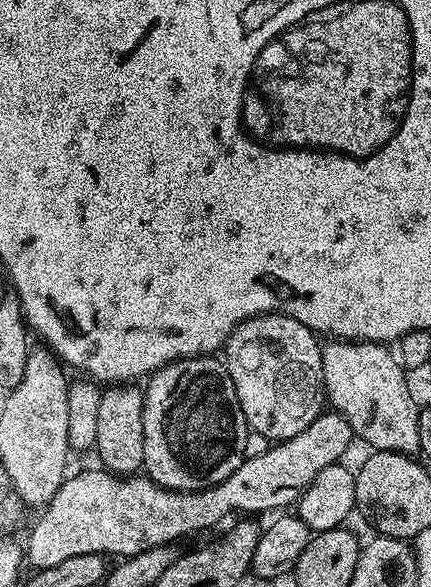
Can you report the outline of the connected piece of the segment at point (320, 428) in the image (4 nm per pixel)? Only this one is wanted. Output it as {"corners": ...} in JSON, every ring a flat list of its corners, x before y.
{"corners":[[335,410,323,411,300,434,296,434,291,440,271,443,270,448,263,452,247,455,240,467,224,482,220,482,211,488,205,488,199,492,173,492,167,488,161,488,154,480,142,474,133,476,115,476,114,473,105,470,98,472,78,472,67,475,62,481,60,490,41,509,38,521,30,532,30,537,24,541,24,556,31,564,31,569,39,570,50,566,57,566,59,562,66,561,76,554,96,554,107,558,125,558,135,556,144,550,152,550,156,546,170,546,184,536,190,536,193,532,202,532,205,528,214,528,229,512,234,514,258,514,254,512,274,512,286,510,289,506,297,505,311,483,313,483,320,470,326,466,332,466,343,459,342,455,350,448,350,440,355,435,345,418]]}

